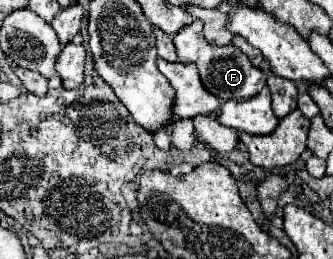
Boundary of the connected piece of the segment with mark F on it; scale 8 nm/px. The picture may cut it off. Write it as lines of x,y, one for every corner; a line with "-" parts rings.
194,20
192,24
184,26
184,30
178,30
178,34
174,34
174,46
178,50
178,60
194,62
198,66
204,88
222,100
252,98
254,94
258,94
258,90
266,86
266,74
260,68
252,66
252,62
246,58
246,54
242,54
242,50
238,50
232,44
228,46
208,44
202,36
202,22
198,20

